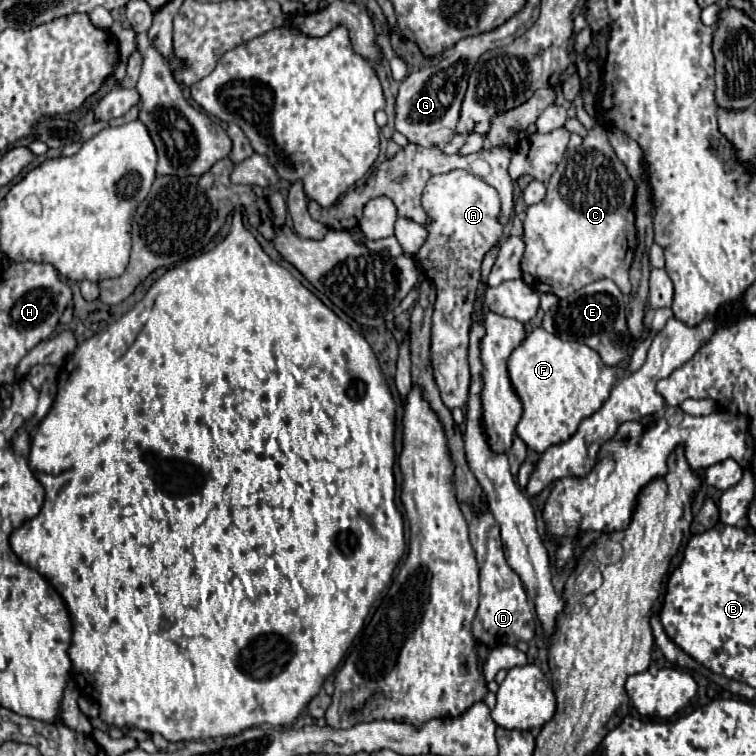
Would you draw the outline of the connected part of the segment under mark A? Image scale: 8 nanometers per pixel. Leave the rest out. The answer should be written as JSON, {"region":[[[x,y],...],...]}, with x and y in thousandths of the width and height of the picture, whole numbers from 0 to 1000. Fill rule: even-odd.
{"region":[[[595,226],[577,231],[566,239],[558,255],[558,276],[569,287],[563,295],[566,316],[556,327],[550,345],[563,358],[563,366],[577,377],[577,401],[571,417],[571,456],[569,475],[574,488],[574,501],[582,515],[585,530],[593,541],[614,538],[619,528],[622,485],[619,485],[619,438],[622,414],[627,411],[630,385],[635,374],[635,348],[640,335],[664,313],[661,287],[661,261],[653,247],[630,237],[619,226]],[[598,470],[603,475],[603,512],[595,512],[587,491],[585,472]]]}

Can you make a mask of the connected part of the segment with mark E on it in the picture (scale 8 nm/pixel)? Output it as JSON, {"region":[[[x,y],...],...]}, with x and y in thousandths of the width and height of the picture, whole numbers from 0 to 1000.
{"region":[[[807,369],[786,372],[757,388],[751,396],[743,396],[735,406],[722,411],[717,433],[746,451],[765,451],[783,459],[807,485],[823,480],[836,467],[836,454],[828,433],[825,390]]]}

